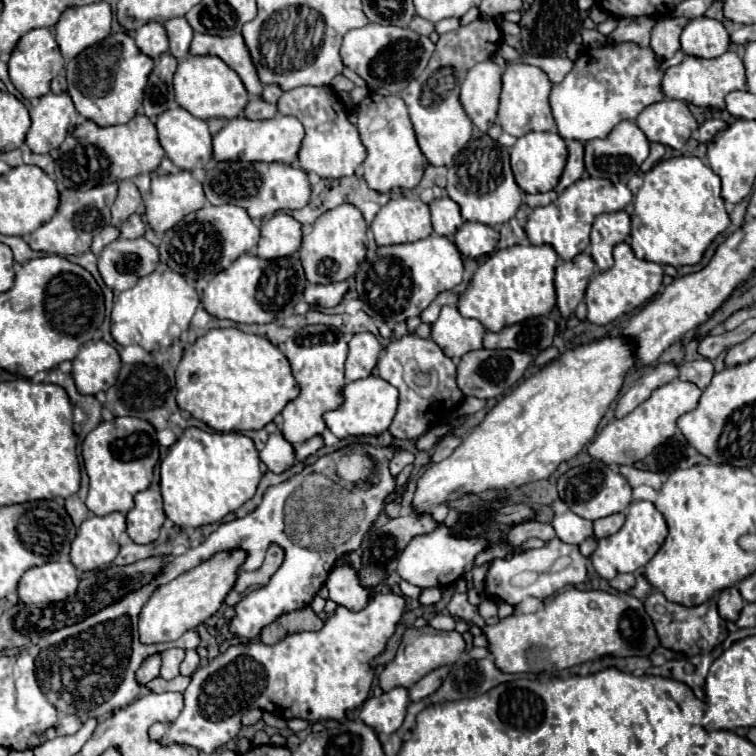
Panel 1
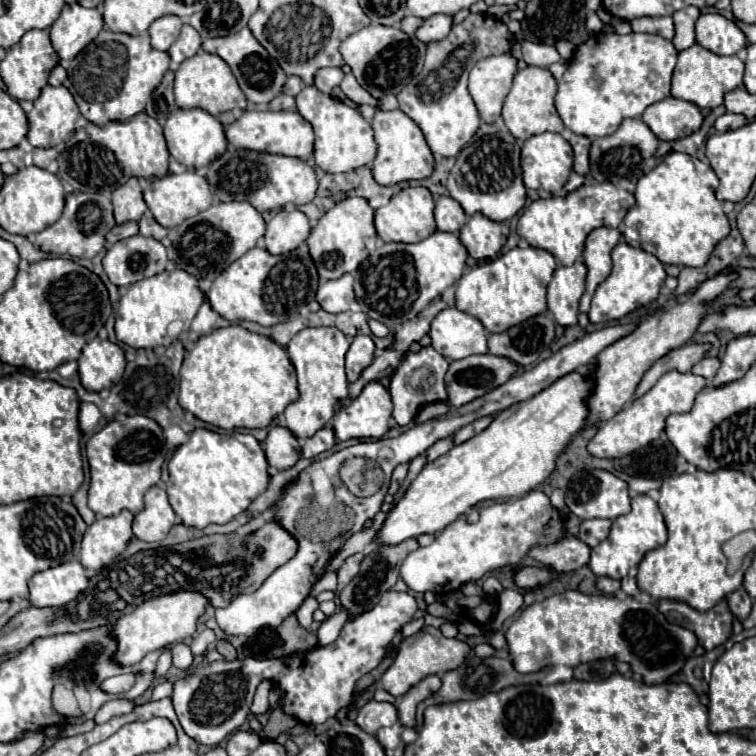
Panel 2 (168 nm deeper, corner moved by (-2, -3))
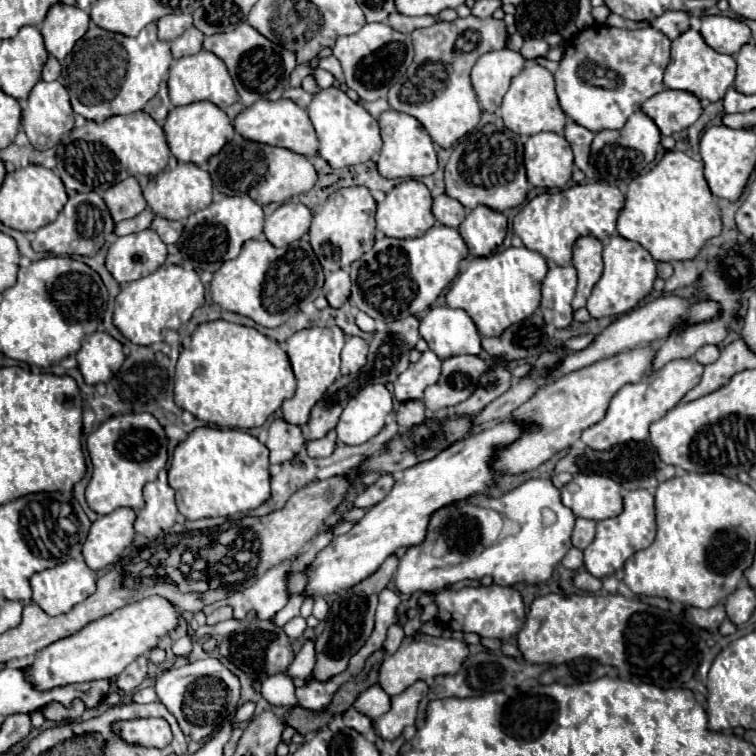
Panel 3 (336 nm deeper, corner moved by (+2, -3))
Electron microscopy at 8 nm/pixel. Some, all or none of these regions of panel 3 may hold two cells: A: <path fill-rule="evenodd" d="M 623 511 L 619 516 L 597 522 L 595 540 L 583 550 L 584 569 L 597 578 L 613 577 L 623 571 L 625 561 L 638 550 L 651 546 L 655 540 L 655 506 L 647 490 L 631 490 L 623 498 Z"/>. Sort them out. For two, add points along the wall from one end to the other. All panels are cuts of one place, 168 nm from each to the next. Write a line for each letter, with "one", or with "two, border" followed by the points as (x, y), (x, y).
A: one

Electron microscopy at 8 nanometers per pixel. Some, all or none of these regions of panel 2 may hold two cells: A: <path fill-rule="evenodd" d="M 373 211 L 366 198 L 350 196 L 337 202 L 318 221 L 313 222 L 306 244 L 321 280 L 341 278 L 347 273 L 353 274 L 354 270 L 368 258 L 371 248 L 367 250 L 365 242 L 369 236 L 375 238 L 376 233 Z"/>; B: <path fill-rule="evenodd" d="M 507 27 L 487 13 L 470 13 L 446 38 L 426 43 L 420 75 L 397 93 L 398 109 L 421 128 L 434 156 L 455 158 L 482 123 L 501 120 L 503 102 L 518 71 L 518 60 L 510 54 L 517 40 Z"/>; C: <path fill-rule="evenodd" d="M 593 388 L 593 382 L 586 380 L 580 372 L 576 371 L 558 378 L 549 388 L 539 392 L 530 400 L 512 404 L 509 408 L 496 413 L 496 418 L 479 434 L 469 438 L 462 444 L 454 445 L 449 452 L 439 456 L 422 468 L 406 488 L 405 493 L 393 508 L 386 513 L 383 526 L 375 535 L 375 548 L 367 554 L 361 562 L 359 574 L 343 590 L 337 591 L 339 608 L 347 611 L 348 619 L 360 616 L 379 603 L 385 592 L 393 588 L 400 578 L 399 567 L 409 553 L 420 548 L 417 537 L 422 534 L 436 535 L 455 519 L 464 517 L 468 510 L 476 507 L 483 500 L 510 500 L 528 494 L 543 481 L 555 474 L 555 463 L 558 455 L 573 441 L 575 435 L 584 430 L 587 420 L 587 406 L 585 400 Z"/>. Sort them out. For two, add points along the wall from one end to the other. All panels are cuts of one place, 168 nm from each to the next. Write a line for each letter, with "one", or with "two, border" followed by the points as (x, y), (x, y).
A: one
B: two, border (509, 52), (482, 57), (468, 72), (467, 88), (482, 122)
C: two, border (416, 539), (407, 538), (393, 545), (383, 544), (377, 546)

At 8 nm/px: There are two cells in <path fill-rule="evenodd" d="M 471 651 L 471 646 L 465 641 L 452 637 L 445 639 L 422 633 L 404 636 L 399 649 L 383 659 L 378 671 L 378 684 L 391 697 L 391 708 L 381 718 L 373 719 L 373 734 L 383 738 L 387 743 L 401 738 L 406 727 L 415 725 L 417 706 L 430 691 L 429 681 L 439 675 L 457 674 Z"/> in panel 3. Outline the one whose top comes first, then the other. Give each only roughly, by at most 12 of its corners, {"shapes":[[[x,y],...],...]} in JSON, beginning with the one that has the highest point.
{"shapes":[[[404,636],[383,659],[378,684],[389,697],[417,680],[457,674],[465,641]],[[417,680],[392,696],[390,710],[373,719],[373,734],[387,743],[415,725],[429,682]]]}

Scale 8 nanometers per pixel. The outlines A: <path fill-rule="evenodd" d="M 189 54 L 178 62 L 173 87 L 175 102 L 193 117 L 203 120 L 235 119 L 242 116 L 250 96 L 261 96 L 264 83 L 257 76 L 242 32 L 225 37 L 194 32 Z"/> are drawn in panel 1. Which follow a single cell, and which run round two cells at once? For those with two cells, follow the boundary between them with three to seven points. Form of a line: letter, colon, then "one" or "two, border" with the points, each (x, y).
A: two, border (190, 55), (210, 54), (218, 56), (240, 78), (244, 88), (250, 95)

